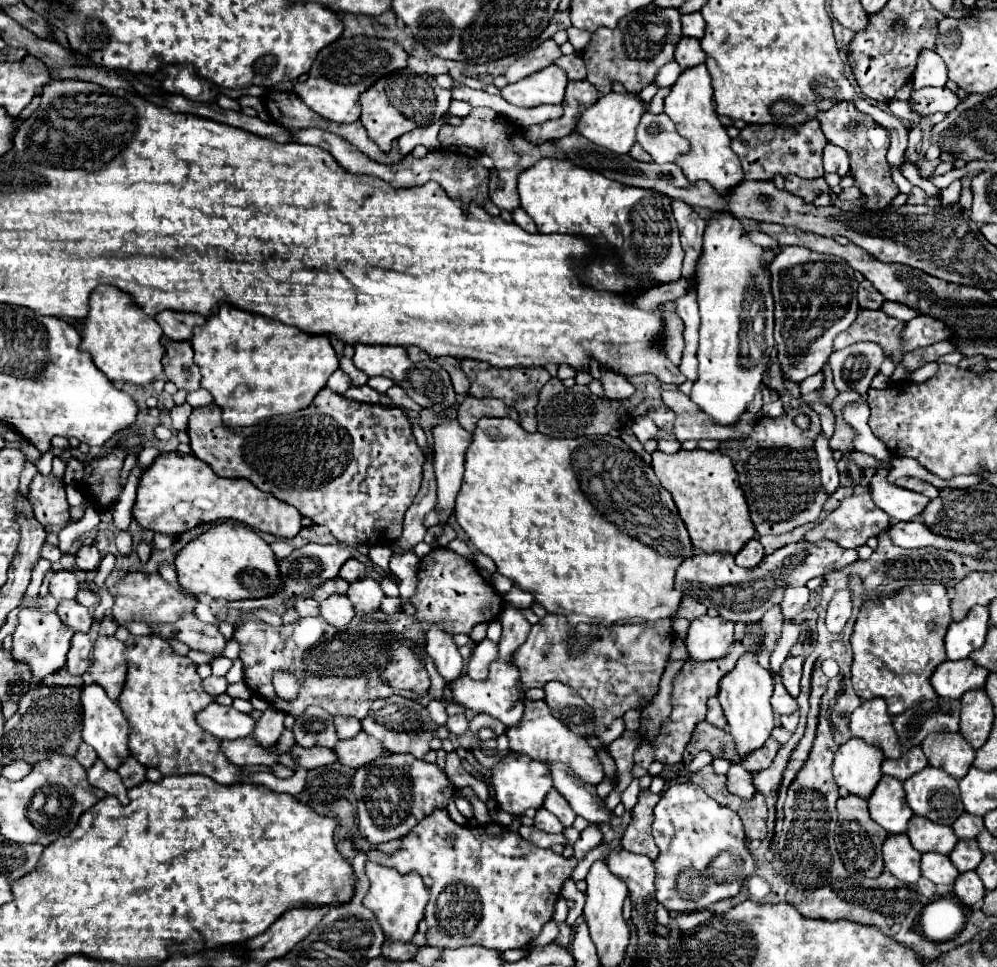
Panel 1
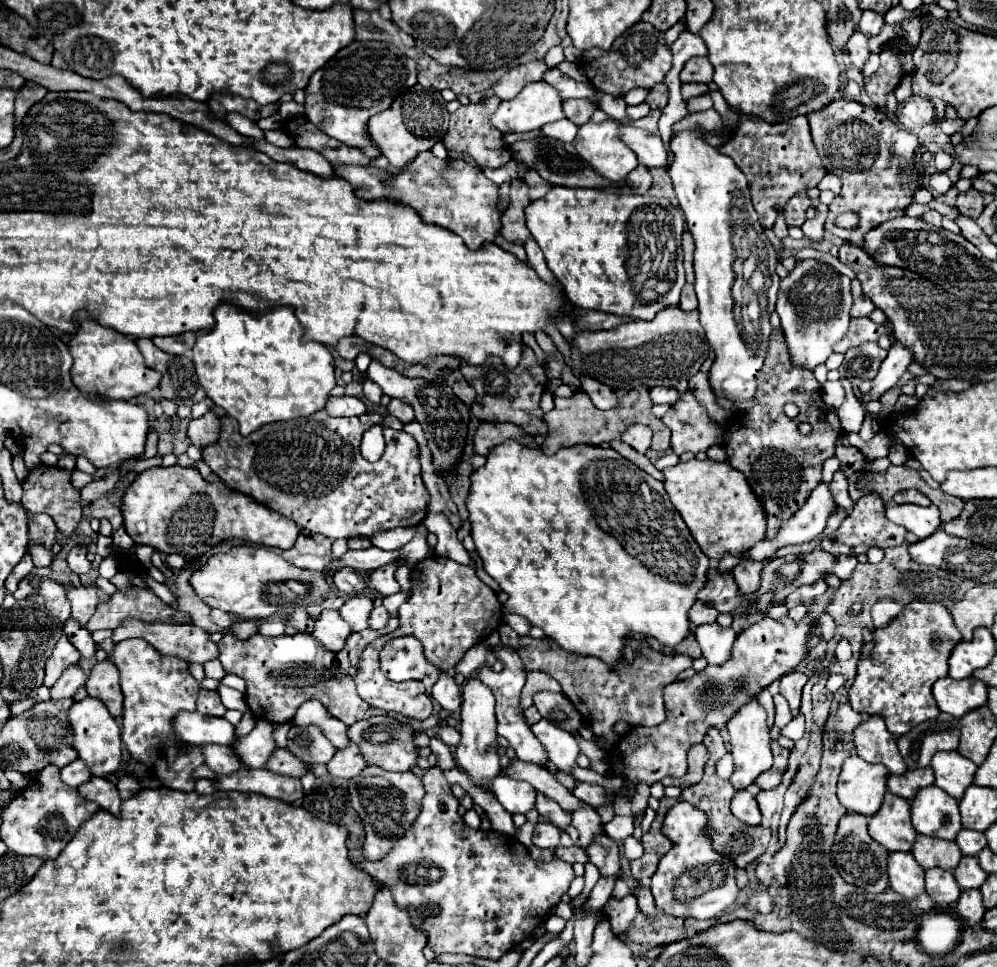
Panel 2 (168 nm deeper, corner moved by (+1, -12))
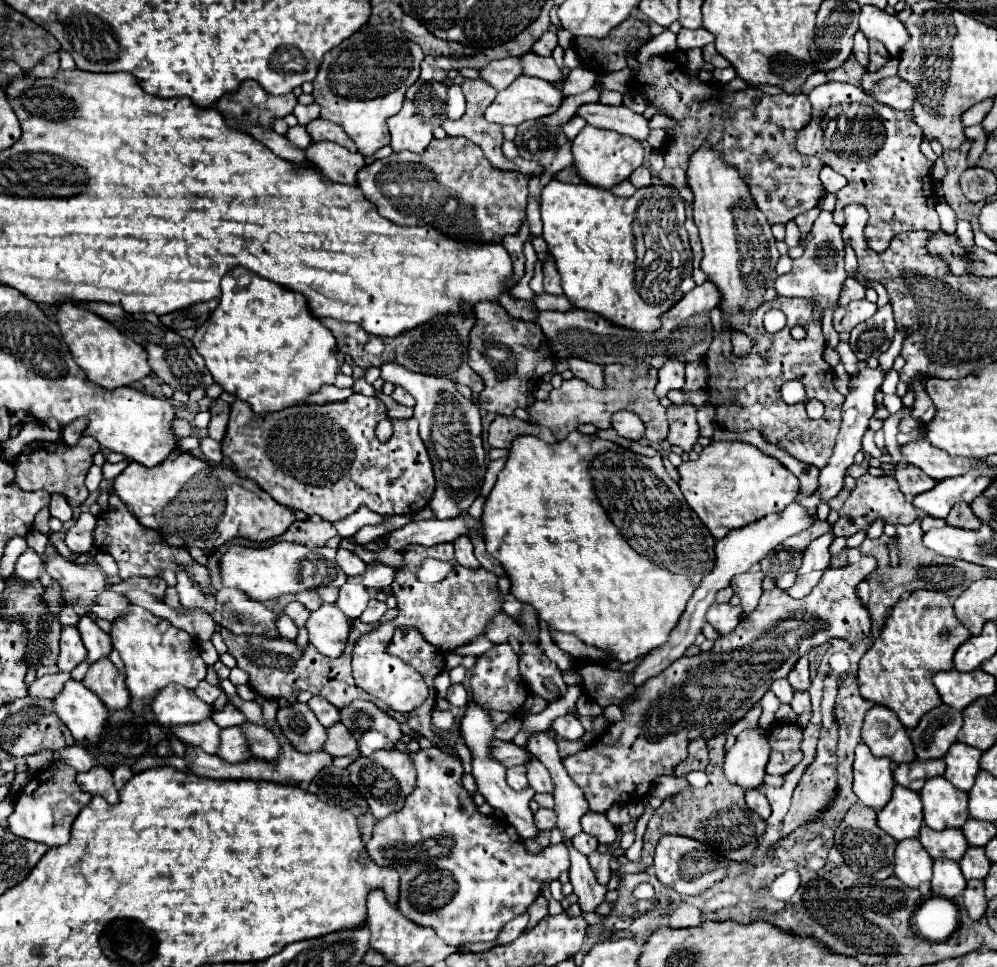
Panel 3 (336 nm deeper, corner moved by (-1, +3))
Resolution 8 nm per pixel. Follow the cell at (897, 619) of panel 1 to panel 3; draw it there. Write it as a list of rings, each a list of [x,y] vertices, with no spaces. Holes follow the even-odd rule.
[[[933,590],[911,592],[911,596],[907,600],[899,600],[893,606],[891,616],[885,618],[879,638],[873,642],[873,646],[859,660],[857,682],[859,682],[861,696],[875,702],[875,704],[891,708],[907,730],[915,728],[915,722],[919,722],[919,718],[923,714],[927,714],[931,708],[937,708],[941,704],[941,696],[933,684],[933,674],[939,670],[953,668],[953,652],[969,636],[971,636],[971,632],[955,618],[953,604],[943,592],[933,592]]]

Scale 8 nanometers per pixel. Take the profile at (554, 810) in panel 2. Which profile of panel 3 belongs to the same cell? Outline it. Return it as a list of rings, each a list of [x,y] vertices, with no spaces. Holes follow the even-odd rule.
[[[533,758],[533,760],[527,764],[527,776],[529,776],[529,786],[531,786],[535,792],[553,792],[553,790],[555,790],[553,780],[551,780],[547,768],[545,768],[537,758]]]

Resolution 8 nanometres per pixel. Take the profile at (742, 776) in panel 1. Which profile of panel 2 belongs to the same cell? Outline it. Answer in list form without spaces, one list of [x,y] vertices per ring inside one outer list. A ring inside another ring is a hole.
[[[737,791],[731,801],[731,811],[747,825],[761,825],[761,813],[755,797],[749,791]]]

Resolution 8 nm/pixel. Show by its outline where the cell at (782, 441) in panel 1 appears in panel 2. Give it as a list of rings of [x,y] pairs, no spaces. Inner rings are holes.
[[[779,329],[771,331],[769,337],[769,351],[761,369],[761,375],[757,377],[757,395],[755,395],[757,405],[747,409],[743,415],[739,415],[735,421],[731,421],[729,425],[735,427],[735,431],[729,433],[727,441],[725,441],[725,451],[729,455],[729,463],[733,467],[737,467],[751,483],[755,495],[759,497],[761,503],[765,503],[765,511],[767,511],[767,537],[775,537],[775,531],[805,503],[805,499],[811,495],[811,491],[821,483],[821,465],[827,457],[835,455],[835,445],[841,439],[843,431],[841,431],[841,423],[837,419],[837,411],[827,407],[821,399],[821,385],[817,383],[813,371],[801,371],[801,367],[793,367],[793,363],[789,363],[789,351],[785,347],[785,335]],[[797,399],[797,405],[801,407],[801,415],[797,419],[789,419],[784,411],[784,405],[788,402],[794,402]],[[809,421],[813,425],[811,435],[801,435],[797,425]]]

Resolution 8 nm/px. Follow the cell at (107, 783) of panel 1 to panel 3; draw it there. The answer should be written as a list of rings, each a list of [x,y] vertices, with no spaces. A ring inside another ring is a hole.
[[[93,766],[89,772],[77,774],[77,784],[83,788],[83,792],[89,792],[93,796],[99,794],[109,804],[117,804],[119,802],[119,792],[113,786],[113,774],[105,766]]]

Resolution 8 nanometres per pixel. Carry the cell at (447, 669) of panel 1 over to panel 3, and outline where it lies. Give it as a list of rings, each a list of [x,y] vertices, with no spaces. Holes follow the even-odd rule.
[[[451,684],[451,686],[449,686],[449,690],[447,690],[447,700],[449,700],[451,706],[457,706],[457,708],[461,708],[461,706],[465,706],[465,704],[469,702],[467,692],[465,692],[465,688],[463,688],[461,684]]]

